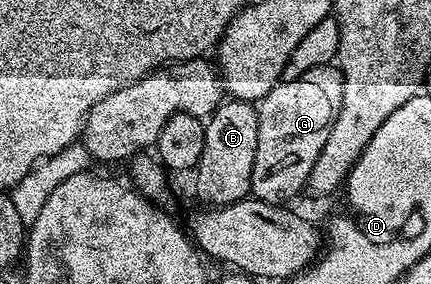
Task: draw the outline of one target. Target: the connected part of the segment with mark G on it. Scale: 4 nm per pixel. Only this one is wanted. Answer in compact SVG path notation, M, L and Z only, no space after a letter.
M327 65L324 67L317 67L316 69L308 69L308 73L304 73L295 79L288 79L277 83L273 89L263 99L257 100L256 106L258 108L258 136L256 137L256 157L252 165L252 181L250 182L250 189L253 198L264 201L265 203L273 203L275 205L289 204L289 199L294 199L301 193L309 184L310 174L312 173L312 165L316 165L316 157L320 157L320 149L324 149L324 141L328 141L328 133L332 129L332 125L336 121L336 117L342 108L342 98L344 97L344 81L342 80L342 73L337 66Z

